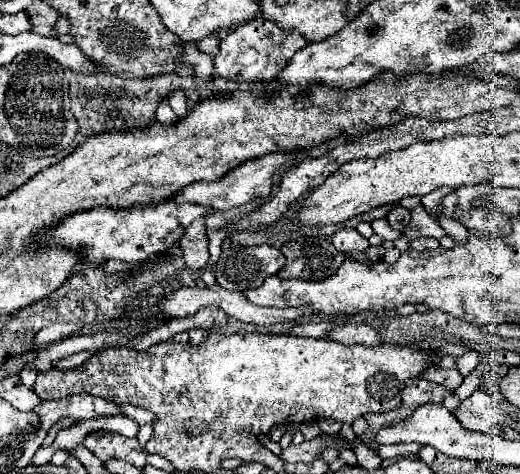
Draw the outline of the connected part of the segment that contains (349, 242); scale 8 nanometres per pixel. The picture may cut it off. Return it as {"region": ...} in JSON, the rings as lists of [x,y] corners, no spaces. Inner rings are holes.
{"region":[[[343,228],[337,230],[337,234],[333,236],[333,246],[343,252],[343,254],[351,254],[351,252],[365,252],[369,248],[369,242],[355,230],[355,228]]]}

